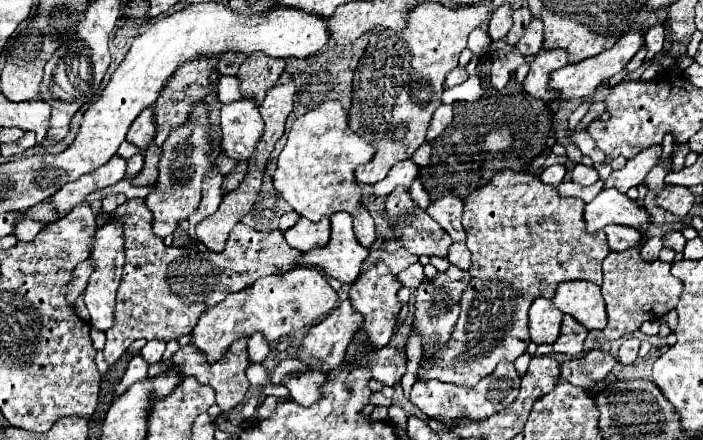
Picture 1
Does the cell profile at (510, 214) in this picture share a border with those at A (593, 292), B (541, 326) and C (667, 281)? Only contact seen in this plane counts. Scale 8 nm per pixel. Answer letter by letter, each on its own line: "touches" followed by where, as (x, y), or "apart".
A: touches (572, 280)
B: touches (528, 313)
C: touches (602, 268)

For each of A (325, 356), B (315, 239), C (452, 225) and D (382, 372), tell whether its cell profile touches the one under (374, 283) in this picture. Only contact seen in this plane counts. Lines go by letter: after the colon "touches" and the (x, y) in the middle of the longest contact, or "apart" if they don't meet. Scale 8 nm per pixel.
A: touches (355, 313)
B: apart
C: apart
D: touches (380, 348)

